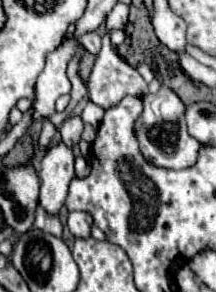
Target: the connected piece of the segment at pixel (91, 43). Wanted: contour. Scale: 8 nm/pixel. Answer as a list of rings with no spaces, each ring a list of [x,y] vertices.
[[[85,32],[85,34],[81,36],[81,44],[83,44],[83,48],[85,48],[87,52],[97,54],[97,52],[101,50],[101,36],[99,36],[97,32]]]

